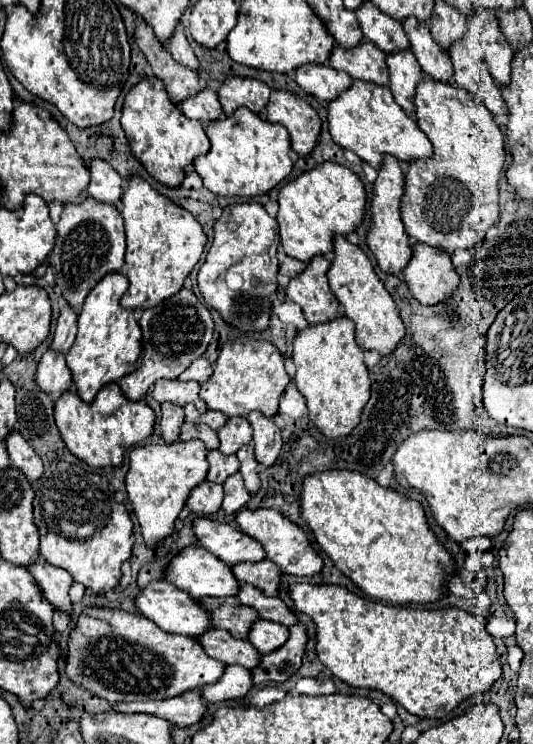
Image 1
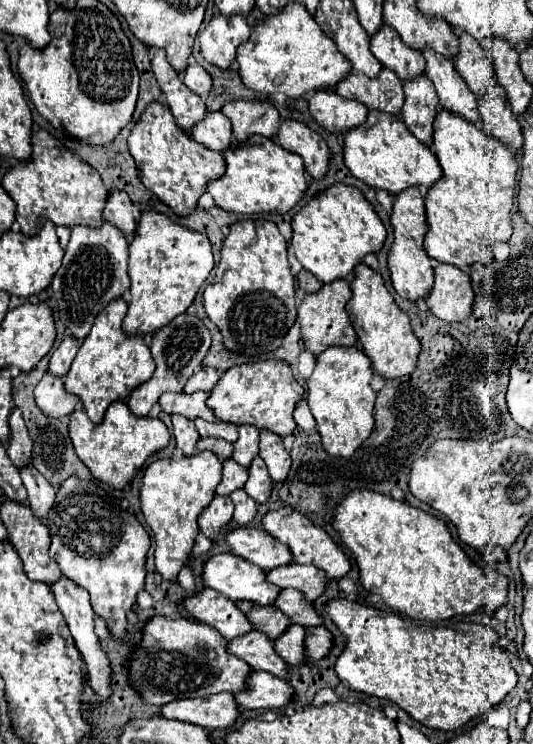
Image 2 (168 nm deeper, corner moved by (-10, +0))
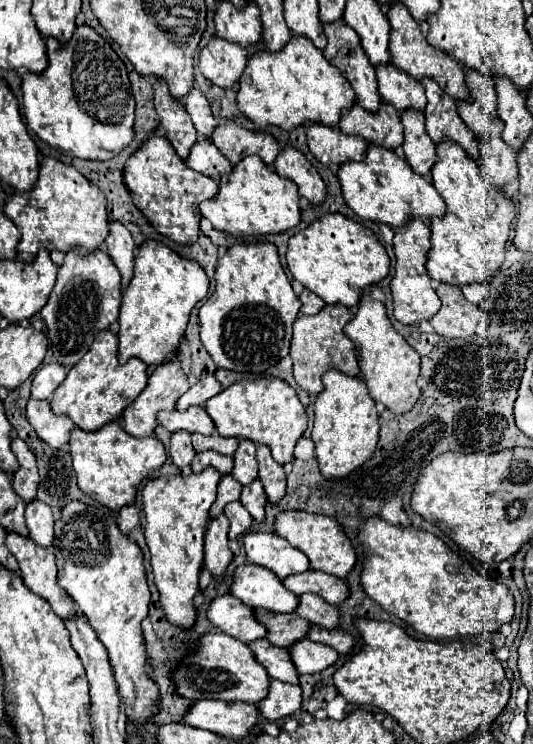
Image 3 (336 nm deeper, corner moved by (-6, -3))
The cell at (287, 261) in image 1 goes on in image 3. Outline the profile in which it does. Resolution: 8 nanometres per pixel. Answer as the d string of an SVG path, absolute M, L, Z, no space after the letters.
M303 288L299 300L301 300L301 314L315 314L325 306L323 300L317 294L313 294L311 290L307 290L307 288Z

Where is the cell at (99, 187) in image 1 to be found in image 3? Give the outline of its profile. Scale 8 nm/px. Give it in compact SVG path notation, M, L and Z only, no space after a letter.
M109 220L109 236L105 240L107 252L111 254L115 266L121 272L121 286L125 288L131 280L133 272L133 254L135 254L135 242L131 232L123 226L119 220Z

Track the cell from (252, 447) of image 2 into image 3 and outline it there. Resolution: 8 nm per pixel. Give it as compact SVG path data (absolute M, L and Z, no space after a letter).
M243 438L243 440L239 440L239 448L237 448L235 456L233 456L233 458L235 458L235 466L233 466L233 472L231 472L231 474L233 474L233 478L239 480L243 486L257 478L255 450L257 450L257 446L255 446L251 440Z

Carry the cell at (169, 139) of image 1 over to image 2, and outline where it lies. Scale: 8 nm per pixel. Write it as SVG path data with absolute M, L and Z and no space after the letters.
M151 103L133 127L129 135L129 151L137 163L143 185L181 217L191 215L199 197L205 193L207 183L225 173L225 159L221 153L205 149L189 133L181 131L175 125L171 111L161 103Z

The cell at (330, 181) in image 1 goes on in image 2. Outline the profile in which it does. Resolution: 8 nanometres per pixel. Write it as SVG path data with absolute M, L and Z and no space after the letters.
M333 185L313 197L293 217L291 227L297 261L323 285L337 279L351 279L355 267L363 263L363 257L379 253L387 237L387 231L373 207L355 187L349 185Z

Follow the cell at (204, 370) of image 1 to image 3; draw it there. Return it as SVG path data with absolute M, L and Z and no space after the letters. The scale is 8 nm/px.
M215 376L201 378L201 380L197 380L197 382L177 400L177 408L183 410L183 408L189 408L191 404L195 404L195 406L205 406L205 402L207 402L211 396L219 394L219 390L221 390L221 386L219 386L219 382L217 382Z

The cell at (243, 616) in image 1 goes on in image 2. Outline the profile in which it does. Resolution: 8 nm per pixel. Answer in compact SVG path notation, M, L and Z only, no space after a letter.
M253 605L251 611L247 613L247 617L255 625L255 629L265 633L271 641L279 639L281 633L287 631L287 627L291 625L291 619L281 609L275 609L273 605L269 605L269 607Z

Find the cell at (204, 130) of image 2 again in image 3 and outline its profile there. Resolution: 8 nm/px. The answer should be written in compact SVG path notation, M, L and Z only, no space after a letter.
M201 136L193 148L191 148L191 154L187 158L187 164L191 164L191 168L195 168L197 172L203 172L205 176L211 176L211 178L219 178L221 174L227 174L231 172L231 164L229 160L225 158L225 154L213 144L213 140Z

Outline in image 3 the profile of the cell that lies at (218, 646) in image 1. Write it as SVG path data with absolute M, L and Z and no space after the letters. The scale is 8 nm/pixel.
M259 638L249 644L255 660L267 670L267 674L275 680L297 684L297 670L291 662L287 648L277 648L269 644L265 638Z

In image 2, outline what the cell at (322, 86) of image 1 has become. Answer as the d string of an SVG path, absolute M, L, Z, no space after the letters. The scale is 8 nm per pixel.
M315 91L309 95L309 113L329 133L347 133L367 119L367 109L357 101L345 101L335 91Z

